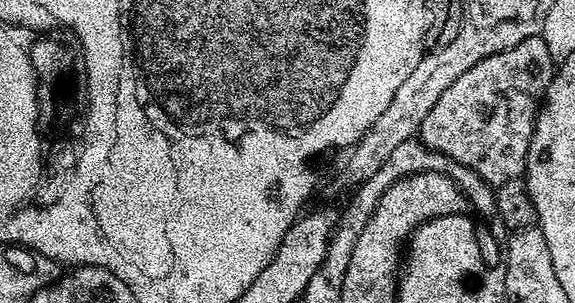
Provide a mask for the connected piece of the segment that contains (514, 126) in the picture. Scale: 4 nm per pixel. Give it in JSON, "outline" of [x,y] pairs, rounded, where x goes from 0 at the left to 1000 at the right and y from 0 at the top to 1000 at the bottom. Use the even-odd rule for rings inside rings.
{"outline":[[[929,112],[918,129],[908,135],[892,158],[880,162],[877,172],[859,175],[845,185],[842,195],[830,195],[821,224],[810,231],[788,267],[779,294],[755,340],[755,353],[739,376],[729,416],[727,459],[729,469],[741,475],[748,492],[755,492],[765,505],[776,505],[776,518],[783,518],[790,531],[797,531],[803,545],[810,545],[810,558],[823,581],[833,584],[847,597],[854,611],[871,604],[882,591],[903,591],[911,578],[911,528],[918,521],[918,469],[925,462],[925,422],[932,403],[932,370],[936,363],[936,330],[944,317],[950,297],[950,277],[957,257],[957,221],[953,234],[953,201],[957,178],[937,112]]]}

